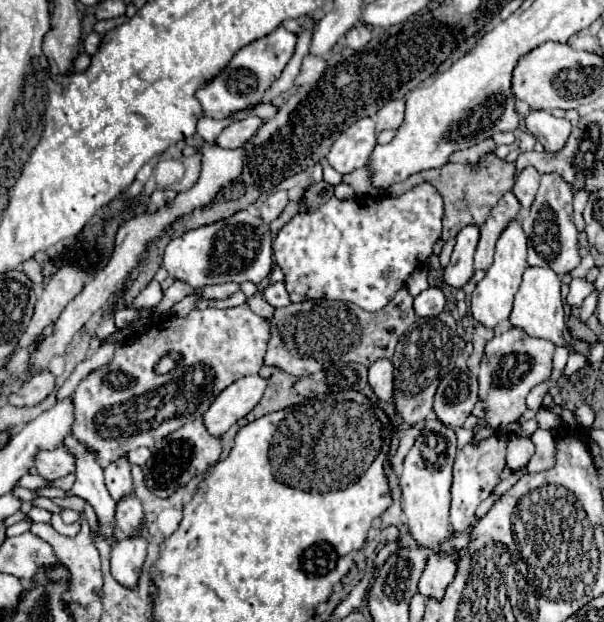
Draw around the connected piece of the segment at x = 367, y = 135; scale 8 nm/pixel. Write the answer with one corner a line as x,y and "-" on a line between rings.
370,117
358,119
334,141
326,159
338,173
342,175
352,173
368,163
374,145
376,145
374,121

